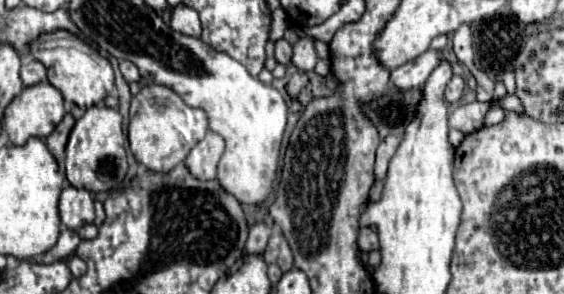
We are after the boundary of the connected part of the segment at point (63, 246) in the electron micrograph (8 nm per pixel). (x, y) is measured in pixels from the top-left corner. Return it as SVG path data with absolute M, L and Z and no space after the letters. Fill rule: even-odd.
M62 230L56 246L52 246L52 248L44 254L44 262L50 264L50 262L64 260L64 258L72 256L72 254L76 252L76 248L78 248L78 242L80 242L80 236L78 236L74 230Z

